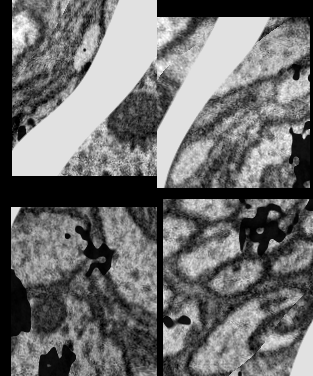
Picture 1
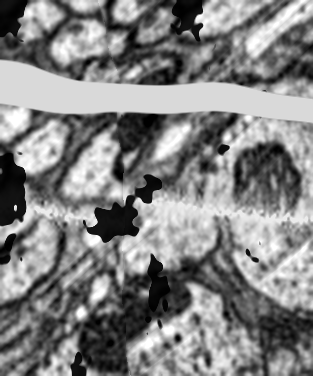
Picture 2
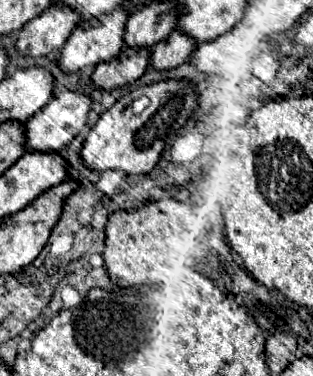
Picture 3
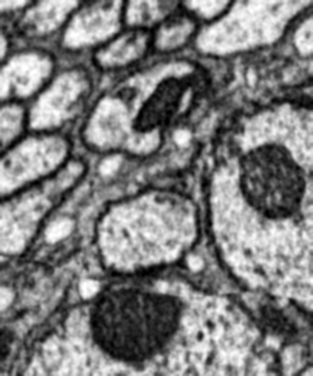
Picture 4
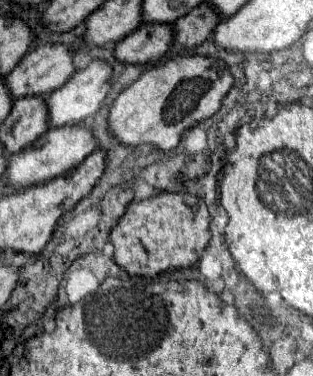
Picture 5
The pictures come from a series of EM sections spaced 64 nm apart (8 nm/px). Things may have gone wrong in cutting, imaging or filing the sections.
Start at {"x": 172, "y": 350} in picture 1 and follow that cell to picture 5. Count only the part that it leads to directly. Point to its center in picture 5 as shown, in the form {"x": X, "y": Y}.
{"x": 80, "y": 98}

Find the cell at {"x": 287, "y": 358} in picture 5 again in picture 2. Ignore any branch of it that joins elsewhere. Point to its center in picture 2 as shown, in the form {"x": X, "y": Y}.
{"x": 281, "y": 362}

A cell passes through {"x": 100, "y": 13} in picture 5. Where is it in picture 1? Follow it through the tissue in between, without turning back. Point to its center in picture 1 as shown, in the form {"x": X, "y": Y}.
{"x": 214, "y": 247}

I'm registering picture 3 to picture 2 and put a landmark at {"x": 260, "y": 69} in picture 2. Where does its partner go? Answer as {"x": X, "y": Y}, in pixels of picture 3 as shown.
{"x": 271, "y": 92}

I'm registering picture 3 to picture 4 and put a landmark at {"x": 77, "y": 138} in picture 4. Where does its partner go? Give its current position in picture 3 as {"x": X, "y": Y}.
{"x": 86, "y": 149}

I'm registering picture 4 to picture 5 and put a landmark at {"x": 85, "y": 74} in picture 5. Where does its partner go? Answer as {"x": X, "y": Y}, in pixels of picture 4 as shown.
{"x": 73, "y": 72}

